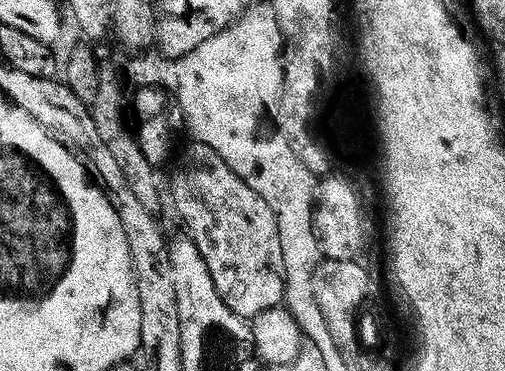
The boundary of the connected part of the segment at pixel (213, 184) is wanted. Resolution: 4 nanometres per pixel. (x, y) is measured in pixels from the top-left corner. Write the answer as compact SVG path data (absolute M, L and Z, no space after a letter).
M196 145L192 155L192 163L172 179L172 199L184 218L183 230L198 245L222 301L239 319L251 321L284 303L284 262L276 214L212 148Z

